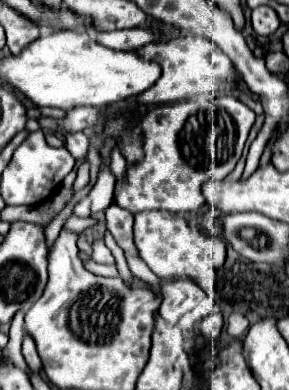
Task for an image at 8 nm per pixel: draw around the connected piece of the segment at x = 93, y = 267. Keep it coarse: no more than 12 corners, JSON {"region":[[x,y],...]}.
{"region":[[94,260],[86,264],[92,274],[106,278],[118,276],[114,264],[98,264]]}

